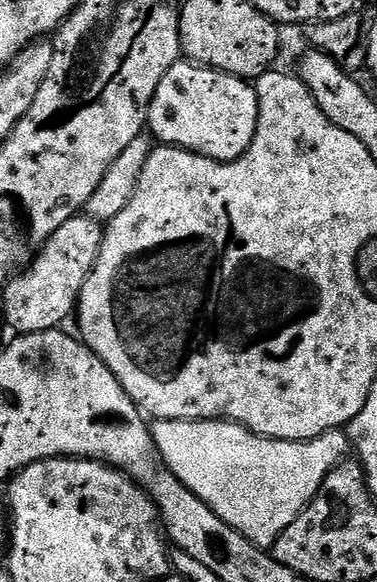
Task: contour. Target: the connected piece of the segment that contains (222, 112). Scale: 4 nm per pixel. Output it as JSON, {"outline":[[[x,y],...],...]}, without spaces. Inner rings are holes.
{"outline":[[[178,60],[159,80],[159,88],[155,88],[147,130],[158,143],[177,146],[216,162],[233,162],[247,152],[258,116],[257,87],[252,81]]]}

